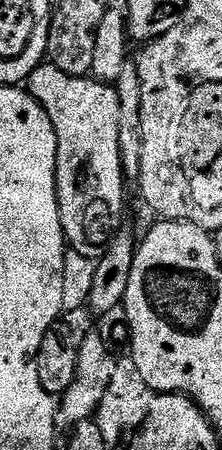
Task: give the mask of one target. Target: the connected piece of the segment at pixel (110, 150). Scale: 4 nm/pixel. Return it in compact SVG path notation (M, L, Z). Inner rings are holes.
M44 62L30 74L27 88L46 108L57 108L57 116L61 116L61 151L57 153L57 182L66 241L73 246L90 244L93 248L104 249L123 227L121 219L125 216L127 177L125 168L121 165L121 98L116 87L112 83L89 76L72 76L57 67L56 63Z

